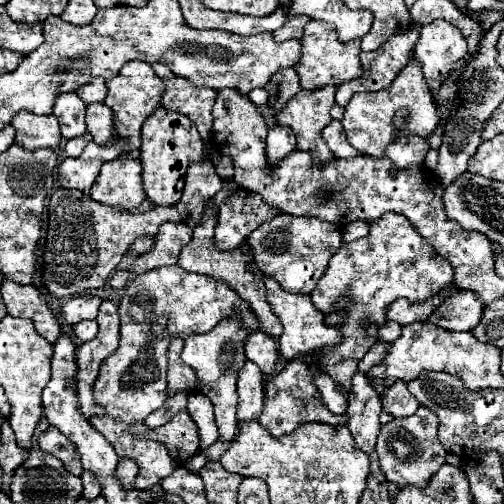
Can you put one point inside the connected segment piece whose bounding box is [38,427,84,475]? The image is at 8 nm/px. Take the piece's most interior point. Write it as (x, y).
(52, 441)

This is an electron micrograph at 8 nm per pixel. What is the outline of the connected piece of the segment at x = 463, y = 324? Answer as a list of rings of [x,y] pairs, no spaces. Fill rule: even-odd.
[[[460,291],[458,295],[444,301],[428,317],[428,321],[450,331],[472,331],[476,323],[480,323],[482,311],[484,303],[480,303],[474,291]]]

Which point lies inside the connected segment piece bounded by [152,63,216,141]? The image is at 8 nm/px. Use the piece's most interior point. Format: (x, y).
(195, 102)

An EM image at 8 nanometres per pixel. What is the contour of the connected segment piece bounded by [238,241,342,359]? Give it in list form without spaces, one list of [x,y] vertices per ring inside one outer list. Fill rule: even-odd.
[[[244,241],[240,247],[240,251],[244,251],[244,255],[250,257],[250,267],[252,271],[256,271],[256,275],[260,275],[260,279],[264,279],[264,285],[268,289],[268,305],[272,307],[272,311],[280,317],[282,325],[284,325],[284,333],[280,335],[280,353],[286,357],[286,359],[292,359],[300,353],[310,353],[314,349],[322,349],[326,345],[338,345],[342,341],[342,335],[340,331],[336,331],[336,327],[328,327],[324,323],[324,317],[320,315],[318,309],[312,307],[312,301],[310,301],[310,295],[302,295],[302,293],[286,293],[276,281],[268,279],[268,275],[264,275],[264,271],[260,271],[260,267],[256,267],[256,261],[252,259],[252,247],[248,247],[248,243]]]

